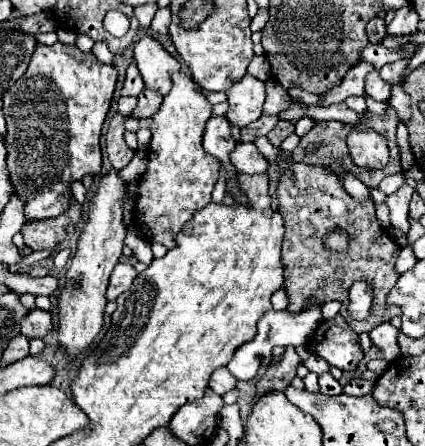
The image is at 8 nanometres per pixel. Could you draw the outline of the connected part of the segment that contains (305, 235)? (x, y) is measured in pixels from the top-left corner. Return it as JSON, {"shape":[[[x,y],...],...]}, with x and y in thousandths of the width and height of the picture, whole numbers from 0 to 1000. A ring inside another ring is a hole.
{"shape":[[[656,334],[652,343],[652,383],[656,383],[656,406],[652,406],[652,451],[656,451],[656,469],[671,482],[671,558],[666,558],[666,590],[671,590],[671,657],[680,666],[680,702],[708,702],[732,684],[732,670],[746,670],[746,684],[760,688],[774,675],[798,675],[802,679],[802,706],[812,711],[812,720],[826,738],[835,738],[840,747],[859,747],[873,742],[878,733],[887,733],[901,720],[920,720],[925,711],[944,709],[944,691],[925,684],[911,684],[911,661],[925,648],[925,639],[939,626],[939,612],[929,603],[934,576],[939,576],[939,545],[925,540],[920,527],[911,527],[911,518],[887,500],[887,482],[882,482],[882,451],[868,442],[859,451],[840,451],[831,446],[802,401],[793,401],[793,392],[765,374],[765,370],[722,370],[722,365],[694,365],[685,357],[685,343],[671,343],[666,334]],[[784,509],[807,509],[821,522],[826,549],[821,563],[812,563],[812,572],[774,572],[774,563],[765,563],[760,554],[760,522],[784,513]],[[831,630],[868,630],[873,639],[882,639],[882,688],[878,688],[878,706],[864,720],[835,720],[821,711],[816,702],[816,652],[826,643]]]}

